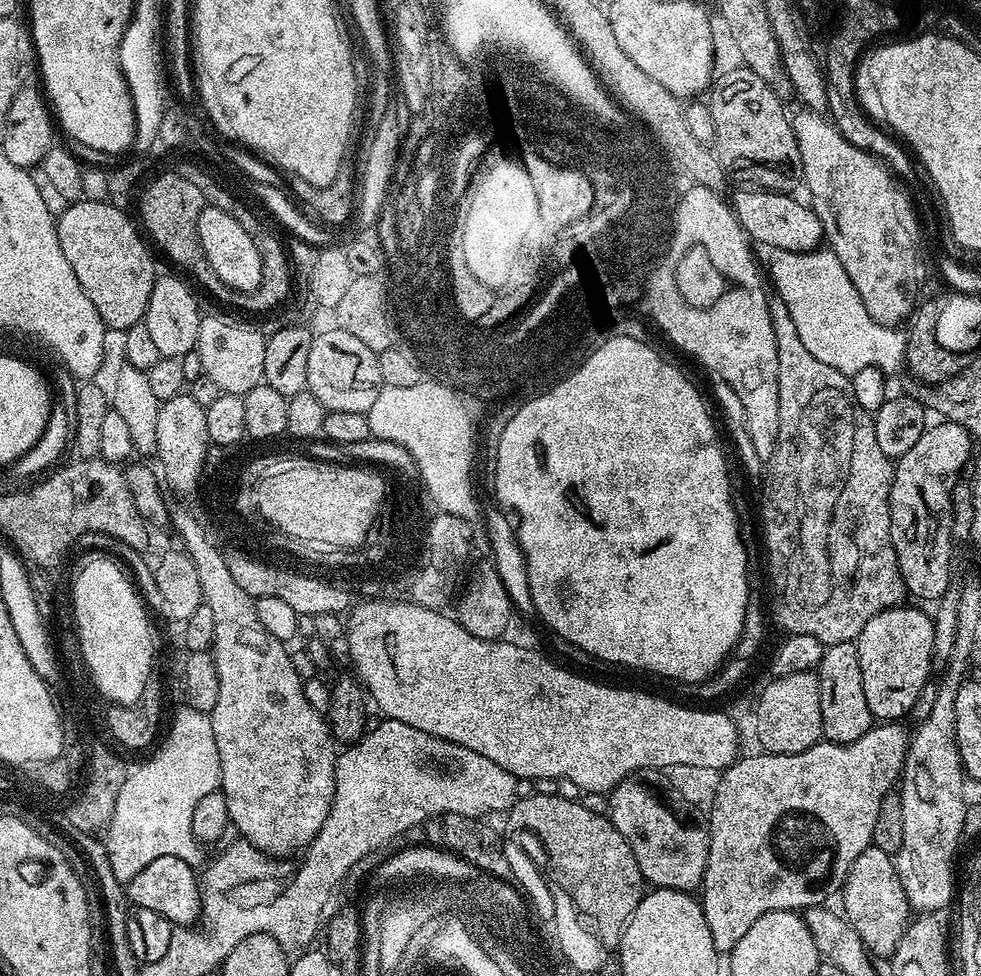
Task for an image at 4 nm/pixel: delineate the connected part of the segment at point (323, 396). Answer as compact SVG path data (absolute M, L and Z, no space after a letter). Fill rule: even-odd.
M333 326L329 332L317 331L310 346L310 363L306 366L308 379L307 391L322 402L324 409L330 412L354 410L366 413L378 397L380 388L385 386L380 369L380 357L370 350L366 342L346 334L341 326Z

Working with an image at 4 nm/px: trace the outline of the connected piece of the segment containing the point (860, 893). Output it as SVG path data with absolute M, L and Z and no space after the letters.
M871 846L862 850L844 880L843 896L842 915L858 934L858 938L862 938L864 947L873 957L890 957L910 921L906 890L902 890L895 859L889 853Z

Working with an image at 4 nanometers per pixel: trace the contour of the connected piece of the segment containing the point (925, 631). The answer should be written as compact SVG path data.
M904 607L887 608L874 614L854 641L862 666L866 706L870 706L873 717L880 722L896 722L901 719L899 716L907 717L922 694L924 684L930 680L928 671L932 668L936 628L922 609Z

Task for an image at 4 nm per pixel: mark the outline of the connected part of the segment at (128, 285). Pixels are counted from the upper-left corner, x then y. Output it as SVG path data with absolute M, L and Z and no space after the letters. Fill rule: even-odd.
M83 198L69 203L65 212L56 220L56 233L62 246L62 254L66 254L66 262L70 262L74 278L78 278L78 286L86 290L86 298L94 302L94 310L98 310L98 314L109 328L127 329L143 321L146 306L150 302L150 290L154 290L154 282L158 275L156 264L148 253L149 245L134 220L133 224L131 218L122 209L115 208L112 202Z

